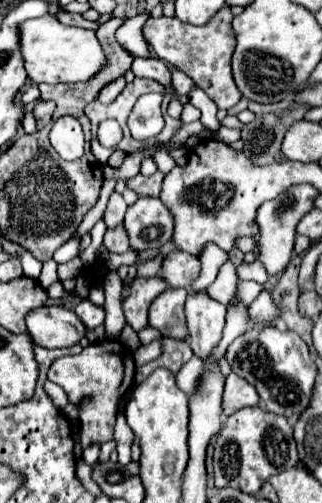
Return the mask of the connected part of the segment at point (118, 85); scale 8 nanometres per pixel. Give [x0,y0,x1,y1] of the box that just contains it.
[97,76,127,104]

